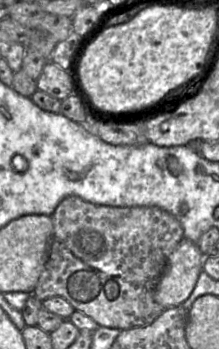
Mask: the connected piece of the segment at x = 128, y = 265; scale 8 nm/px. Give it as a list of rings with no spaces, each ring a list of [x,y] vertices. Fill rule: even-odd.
[[[74,195],[65,197],[51,215],[53,221],[53,235],[50,242],[49,256],[45,267],[38,279],[32,295],[43,301],[47,298],[60,296],[68,301],[75,310],[92,318],[98,326],[127,330],[151,324],[165,309],[154,300],[156,285],[164,271],[167,260],[179,242],[184,238],[183,229],[178,219],[169,212],[158,207],[115,207],[96,205]]]

